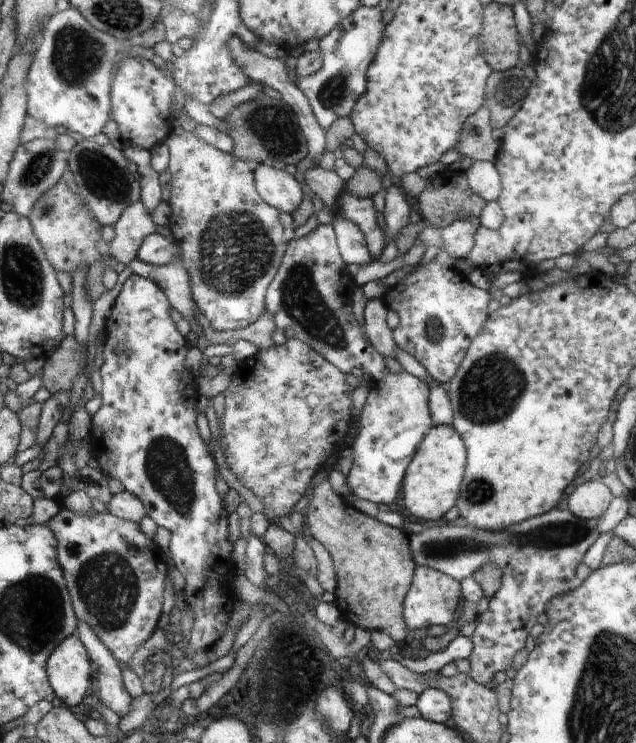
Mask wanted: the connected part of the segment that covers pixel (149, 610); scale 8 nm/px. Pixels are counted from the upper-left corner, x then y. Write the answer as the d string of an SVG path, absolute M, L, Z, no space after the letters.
M66 507L62 510L62 513L55 517L50 523L49 526L55 531L57 540L59 541L59 546L57 547L57 552L59 553L59 562L63 567L65 578L67 581L68 589L73 597L74 609L79 619L80 623L88 624L91 627L91 630L94 630L94 633L100 638L100 641L107 646L111 651L113 656L116 656L116 659L120 662L127 664L129 660L134 659L134 654L140 650L142 644L146 644L152 634L156 632L156 629L160 626L160 618L164 618L164 590L166 590L166 580L168 580L168 562L166 562L166 551L156 542L156 539L148 538L142 530L140 530L140 524L122 519L121 517L115 516L112 512L108 514L99 514L94 515L82 515L75 514L73 511L70 511Z

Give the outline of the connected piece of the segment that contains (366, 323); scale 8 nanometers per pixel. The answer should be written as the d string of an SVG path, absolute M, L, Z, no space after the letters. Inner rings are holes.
M383 298L370 299L360 315L370 345L373 345L382 356L396 358L393 330L390 330L387 324L388 311L389 308Z

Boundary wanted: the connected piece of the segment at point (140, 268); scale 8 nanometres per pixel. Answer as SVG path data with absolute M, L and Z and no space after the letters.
M137 259L130 264L130 269L135 275L156 282L166 292L173 308L184 318L195 318L196 304L191 296L190 278L183 263L174 262L159 266Z

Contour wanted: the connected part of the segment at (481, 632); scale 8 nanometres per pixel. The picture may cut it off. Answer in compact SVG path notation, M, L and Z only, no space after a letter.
M554 508L544 515L512 523L498 531L446 522L443 526L432 526L411 534L410 549L418 566L442 572L458 583L489 563L501 571L501 586L490 600L488 611L476 619L476 630L470 637L472 648L467 659L470 663L468 674L474 681L493 684L494 674L506 672L513 666L516 653L521 648L530 647L532 627L557 595L571 591L570 582L576 568L600 536L600 525L598 517L583 520L569 510Z

